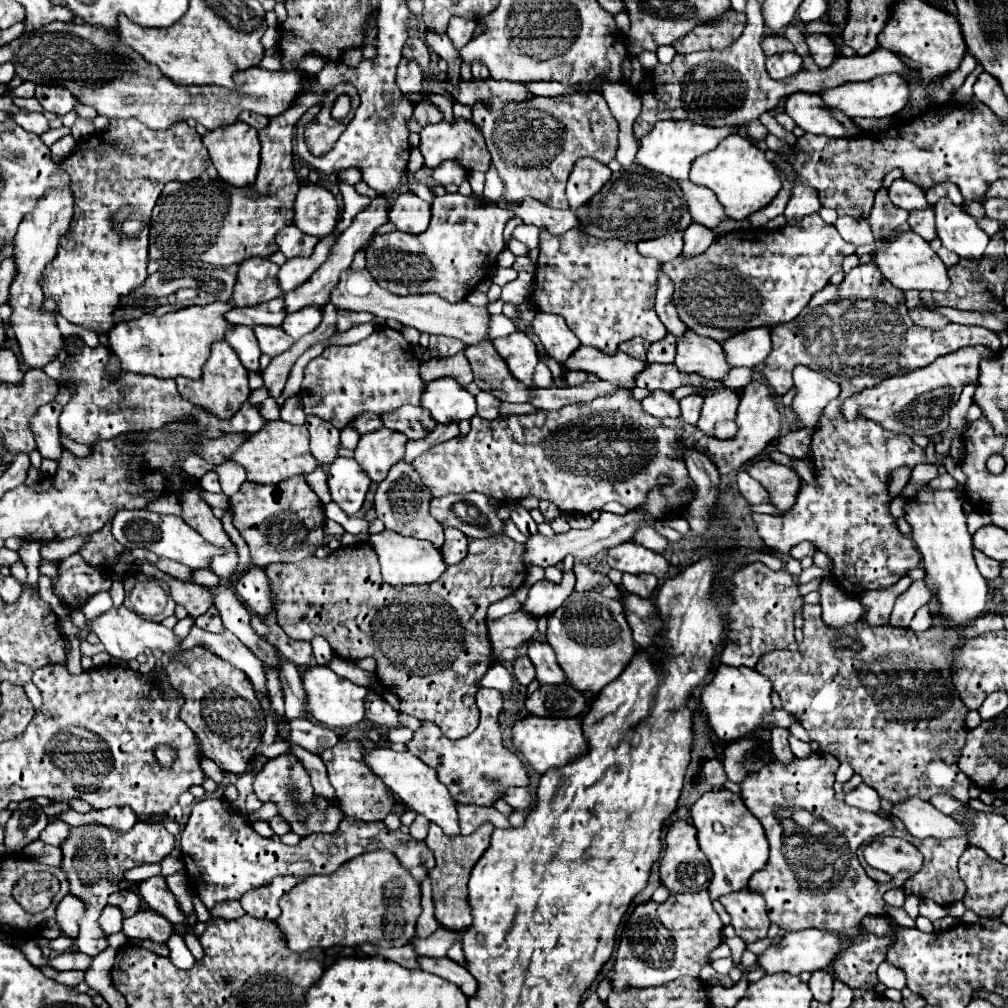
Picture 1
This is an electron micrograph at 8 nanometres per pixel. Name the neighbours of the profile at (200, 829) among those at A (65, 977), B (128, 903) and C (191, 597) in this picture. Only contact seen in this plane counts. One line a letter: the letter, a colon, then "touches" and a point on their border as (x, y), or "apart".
A: apart
B: apart
C: apart

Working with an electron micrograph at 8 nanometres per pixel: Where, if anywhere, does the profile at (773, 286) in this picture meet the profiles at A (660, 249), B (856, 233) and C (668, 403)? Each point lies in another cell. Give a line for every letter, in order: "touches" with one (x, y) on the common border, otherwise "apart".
A: touches (671, 259)
B: touches (843, 237)
C: apart

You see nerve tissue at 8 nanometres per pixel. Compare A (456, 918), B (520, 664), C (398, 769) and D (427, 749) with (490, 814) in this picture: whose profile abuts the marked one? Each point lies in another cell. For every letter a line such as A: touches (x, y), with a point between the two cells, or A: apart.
A: touches (478, 829)
B: apart
C: touches (458, 818)
D: touches (474, 805)

